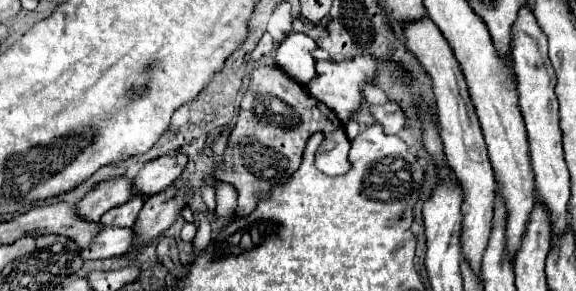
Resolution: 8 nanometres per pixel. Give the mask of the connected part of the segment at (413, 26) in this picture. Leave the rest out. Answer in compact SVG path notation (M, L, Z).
M423 18L419 22L407 24L403 30L405 46L417 56L417 60L423 64L427 74L433 80L433 94L437 104L437 118L441 128L441 140L445 146L445 158L455 172L457 180L461 182L465 190L465 204L463 204L463 256L471 264L471 268L479 274L481 272L481 258L489 240L491 232L491 218L493 218L493 200L495 200L495 176L487 154L487 144L483 140L481 126L477 122L475 108L471 106L471 98L467 94L465 78L459 70L459 64L453 56L453 50L449 48L447 40L439 32L439 28L429 20Z

